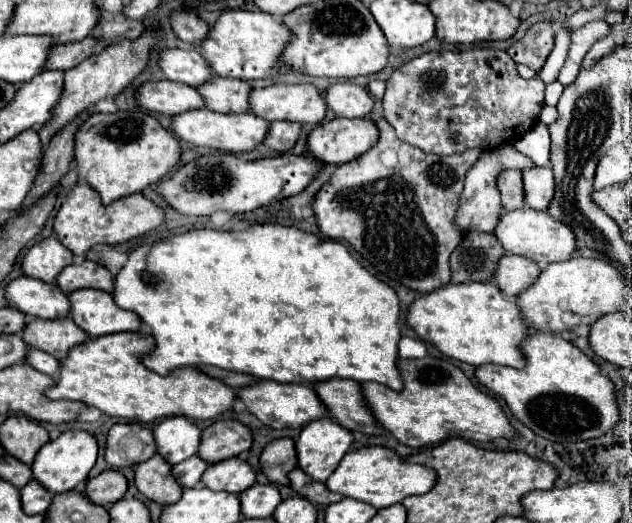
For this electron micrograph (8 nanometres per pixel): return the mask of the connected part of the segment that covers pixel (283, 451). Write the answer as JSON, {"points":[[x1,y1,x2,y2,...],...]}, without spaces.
{"points":[[277,438,269,442,259,458,261,472,267,476,273,484,289,484,285,474,297,466,297,454,295,454,295,442,291,438]]}

